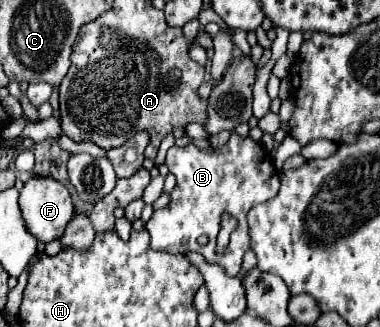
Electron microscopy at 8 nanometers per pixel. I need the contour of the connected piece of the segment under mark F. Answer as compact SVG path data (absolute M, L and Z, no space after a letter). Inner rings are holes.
M33 176L29 182L25 182L23 190L21 190L21 196L19 196L19 206L21 206L21 214L23 214L23 220L27 224L27 230L39 240L39 242L53 242L53 240L59 240L67 228L67 224L73 220L75 216L75 208L73 208L73 202L71 202L71 196L69 196L69 190L51 180L51 178L39 178L39 176Z

